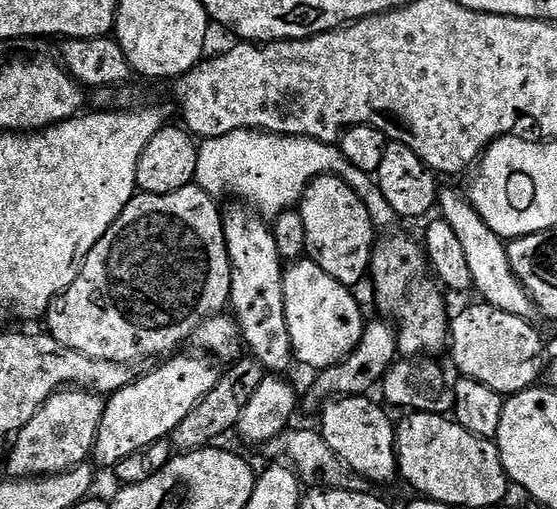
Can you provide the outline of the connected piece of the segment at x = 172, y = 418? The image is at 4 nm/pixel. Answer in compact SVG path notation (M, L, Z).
M173 359L142 379L141 376L134 378L128 387L108 396L97 440L93 443L92 458L113 469L136 451L168 440L183 417L215 389L218 378L219 371L201 359Z

